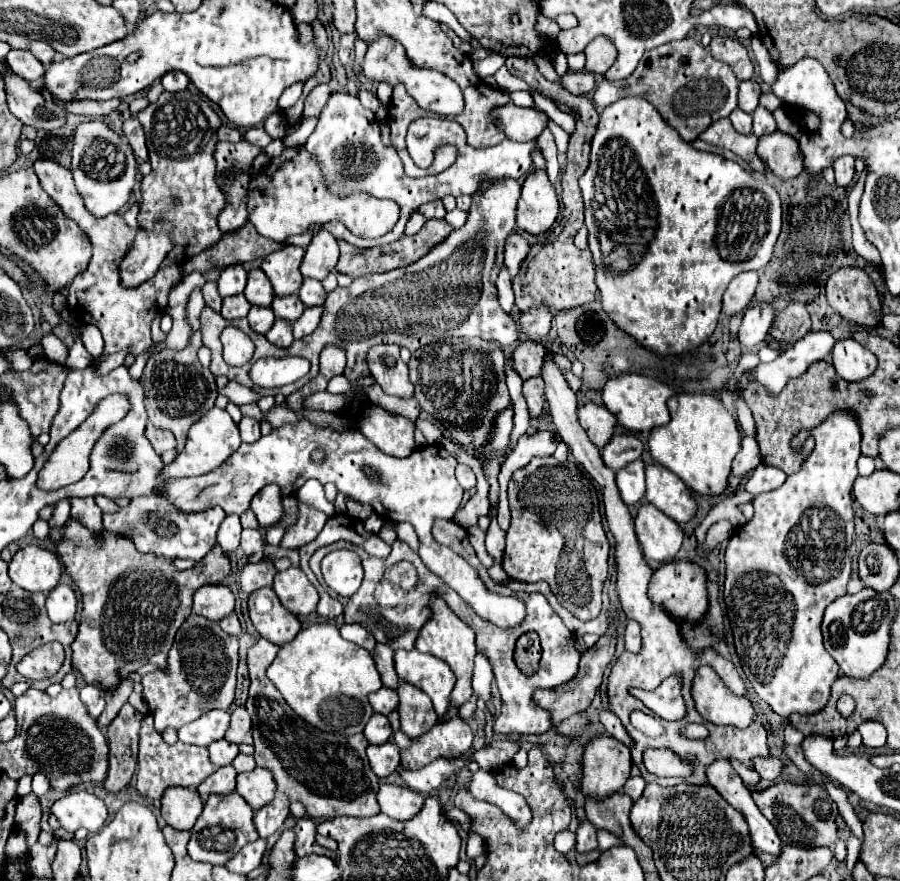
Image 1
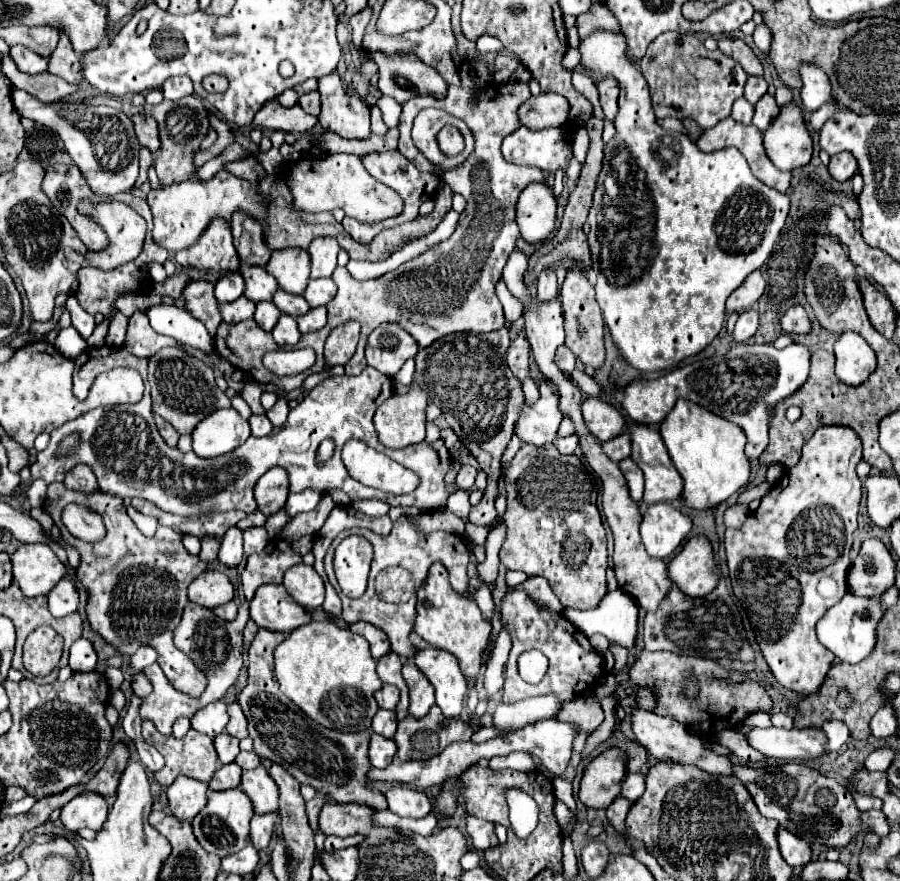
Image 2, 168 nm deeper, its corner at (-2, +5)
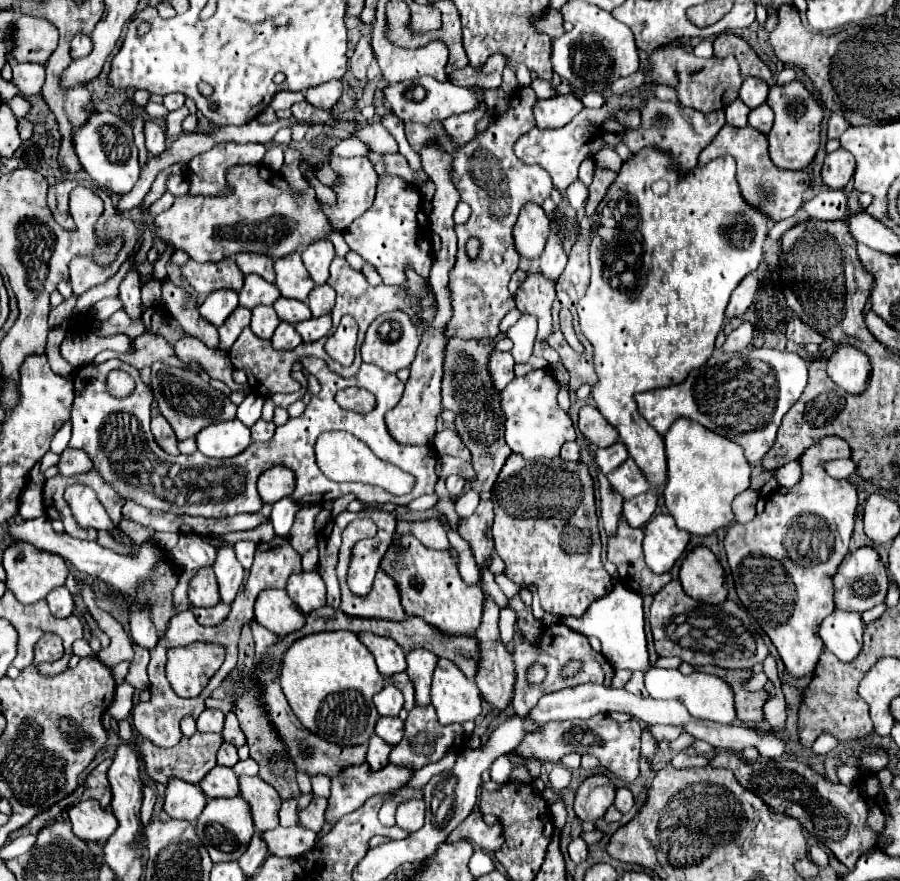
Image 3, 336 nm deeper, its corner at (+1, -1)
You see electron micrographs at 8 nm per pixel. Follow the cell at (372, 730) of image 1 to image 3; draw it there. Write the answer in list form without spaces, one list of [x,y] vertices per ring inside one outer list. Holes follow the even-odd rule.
[[[380,716],[376,722],[376,734],[390,746],[396,746],[404,736],[404,722],[400,718]]]

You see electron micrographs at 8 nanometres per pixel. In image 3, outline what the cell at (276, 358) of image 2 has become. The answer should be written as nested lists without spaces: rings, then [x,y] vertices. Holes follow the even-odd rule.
[[[314,357],[300,359],[304,370],[314,374],[320,380],[320,394],[312,396],[310,404],[306,406],[304,414],[298,418],[290,418],[284,426],[278,426],[274,438],[268,442],[252,442],[242,454],[214,460],[200,452],[190,456],[166,454],[154,440],[150,432],[150,404],[152,392],[150,386],[142,382],[140,370],[114,358],[102,364],[84,364],[74,374],[74,404],[72,404],[72,438],[68,448],[74,446],[78,450],[86,450],[98,474],[124,498],[134,500],[150,510],[162,510],[172,514],[190,514],[190,516],[236,516],[236,514],[256,514],[262,508],[260,496],[256,492],[258,476],[268,470],[270,466],[286,466],[294,470],[296,488],[294,488],[294,502],[298,504],[324,504],[338,500],[344,494],[354,494],[356,500],[364,504],[410,504],[414,498],[424,494],[434,494],[434,484],[438,480],[436,474],[436,460],[432,458],[432,450],[428,446],[402,446],[398,444],[386,430],[384,414],[396,406],[404,392],[404,384],[396,378],[396,374],[388,374],[378,366],[362,364],[358,374],[352,378],[340,378],[328,370],[324,360]],[[110,370],[124,370],[136,378],[136,390],[126,398],[112,398],[106,388],[106,374]],[[356,386],[366,388],[376,396],[376,408],[368,414],[354,414],[342,410],[334,402],[334,394],[340,388]],[[330,430],[344,430],[360,438],[370,446],[370,450],[380,458],[386,460],[404,472],[416,476],[416,486],[406,496],[388,496],[386,492],[366,484],[338,484],[326,478],[314,458],[314,442],[322,432]]]

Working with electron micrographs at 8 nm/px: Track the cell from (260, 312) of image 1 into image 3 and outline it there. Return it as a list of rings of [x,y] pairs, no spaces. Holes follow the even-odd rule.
[[[258,306],[252,310],[250,328],[258,338],[270,338],[278,324],[280,324],[280,318],[276,316],[272,306]]]

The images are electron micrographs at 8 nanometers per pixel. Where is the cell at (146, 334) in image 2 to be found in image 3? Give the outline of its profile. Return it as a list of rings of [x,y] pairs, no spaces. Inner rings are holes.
[[[128,272],[124,282],[120,284],[120,300],[124,304],[126,314],[132,320],[142,316],[142,302],[140,302],[140,276],[138,272]]]

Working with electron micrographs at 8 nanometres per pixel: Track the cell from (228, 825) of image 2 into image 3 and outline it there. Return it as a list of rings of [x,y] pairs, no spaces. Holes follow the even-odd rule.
[[[242,796],[210,800],[196,820],[196,834],[202,840],[202,844],[206,846],[212,862],[238,860],[246,852],[246,846],[254,834],[254,822],[252,822],[250,806],[246,806]]]

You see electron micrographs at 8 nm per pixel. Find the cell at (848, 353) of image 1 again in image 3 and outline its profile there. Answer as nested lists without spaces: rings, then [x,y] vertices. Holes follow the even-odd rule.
[[[840,344],[828,358],[828,376],[850,394],[860,394],[866,390],[870,372],[872,366],[868,356],[854,346]]]

